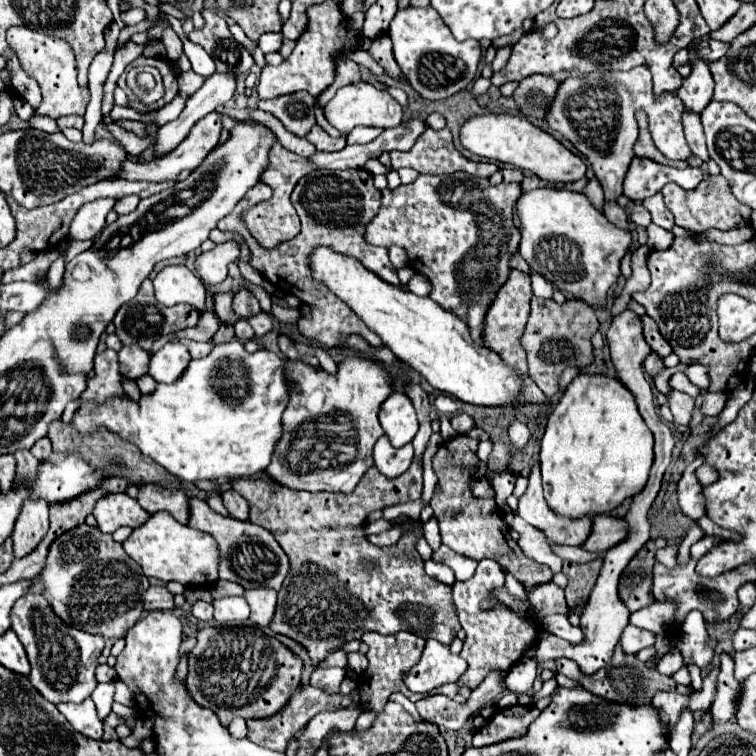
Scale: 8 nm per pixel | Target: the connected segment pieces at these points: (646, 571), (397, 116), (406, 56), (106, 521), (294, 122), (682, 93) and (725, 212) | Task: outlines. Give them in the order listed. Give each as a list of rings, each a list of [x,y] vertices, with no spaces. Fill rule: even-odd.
[[[661,537],[649,539],[649,543],[645,543],[641,547],[641,551],[625,567],[621,581],[619,581],[619,595],[627,603],[629,611],[637,611],[655,601],[653,593],[651,593],[651,579],[653,579],[651,569],[653,569],[655,551],[663,543],[667,543],[667,541]]]
[[[355,83],[341,87],[335,97],[325,105],[325,119],[341,133],[349,133],[357,125],[367,125],[367,127],[397,127],[397,123],[403,121],[403,109],[401,105],[387,93],[375,89],[371,83]]]
[[[433,7],[399,9],[391,21],[389,37],[393,41],[393,55],[397,65],[401,67],[401,73],[425,99],[437,101],[455,95],[457,91],[469,87],[477,77],[477,65],[481,57],[479,41],[467,39],[459,43],[457,39],[453,39],[449,27],[441,23],[441,17],[437,15],[437,11],[433,11]]]
[[[109,493],[95,503],[93,515],[103,533],[113,533],[121,525],[139,527],[147,521],[149,513],[139,507],[127,493]]]
[[[307,91],[259,101],[259,109],[273,113],[291,133],[305,137],[315,125],[315,97]]]
[[[691,53],[691,75],[675,91],[685,109],[701,113],[713,97],[713,77],[709,75],[709,61]]]
[[[709,175],[693,191],[685,191],[683,187],[677,187],[677,183],[667,183],[661,193],[665,197],[665,205],[675,215],[675,225],[685,227],[689,231],[705,231],[711,227],[729,231],[733,227],[751,223],[751,207],[745,207],[733,197],[733,193],[729,191],[729,183],[723,175]]]

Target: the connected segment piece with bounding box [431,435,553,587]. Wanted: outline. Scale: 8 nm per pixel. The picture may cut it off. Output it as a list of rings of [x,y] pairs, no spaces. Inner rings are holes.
[[[457,435],[457,437],[445,441],[439,447],[439,451],[433,455],[433,471],[439,479],[441,491],[433,495],[431,509],[439,521],[443,543],[449,545],[455,553],[467,555],[477,561],[483,557],[495,559],[505,569],[509,569],[511,575],[517,581],[521,581],[525,587],[551,581],[553,571],[547,565],[541,565],[535,559],[527,557],[521,547],[511,543],[511,553],[509,553],[509,527],[507,527],[505,519],[501,517],[495,501],[487,501],[487,499],[473,495],[471,469],[475,469],[479,463],[477,445],[479,445],[477,439],[471,439],[467,435]]]

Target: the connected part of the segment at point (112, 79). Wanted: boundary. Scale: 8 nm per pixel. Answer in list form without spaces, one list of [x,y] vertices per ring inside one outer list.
[[[151,39],[151,41],[147,41],[147,43],[133,43],[133,41],[127,41],[123,47],[119,47],[117,51],[115,51],[115,59],[113,59],[113,67],[111,67],[111,71],[109,71],[109,75],[107,75],[107,81],[105,81],[105,85],[109,85],[109,87],[117,87],[115,83],[117,83],[117,79],[119,79],[119,75],[123,73],[123,69],[131,63],[131,61],[135,61],[137,57],[141,57],[143,55],[143,51],[151,45],[151,43],[155,43],[157,39]]]

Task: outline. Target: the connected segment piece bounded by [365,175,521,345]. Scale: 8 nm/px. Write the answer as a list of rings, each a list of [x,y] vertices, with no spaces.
[[[419,175],[409,185],[399,185],[397,189],[383,189],[381,195],[383,195],[381,209],[367,225],[365,239],[371,245],[403,247],[409,257],[409,267],[429,277],[433,285],[429,297],[435,303],[439,303],[445,311],[451,311],[453,315],[461,317],[471,329],[473,341],[485,345],[483,343],[485,315],[493,299],[497,297],[497,291],[507,281],[511,273],[509,261],[519,247],[519,231],[513,225],[513,203],[521,195],[521,185],[499,183],[493,187],[487,183],[487,179],[479,179],[479,177],[469,177],[467,181],[461,179],[455,185],[451,185],[451,183],[443,183],[439,175]]]

